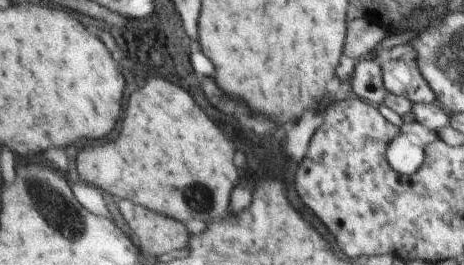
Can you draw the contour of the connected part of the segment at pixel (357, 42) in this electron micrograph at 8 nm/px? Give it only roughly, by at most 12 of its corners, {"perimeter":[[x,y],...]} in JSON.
{"perimeter":[[349,17],[343,55],[368,56],[387,29]]}

